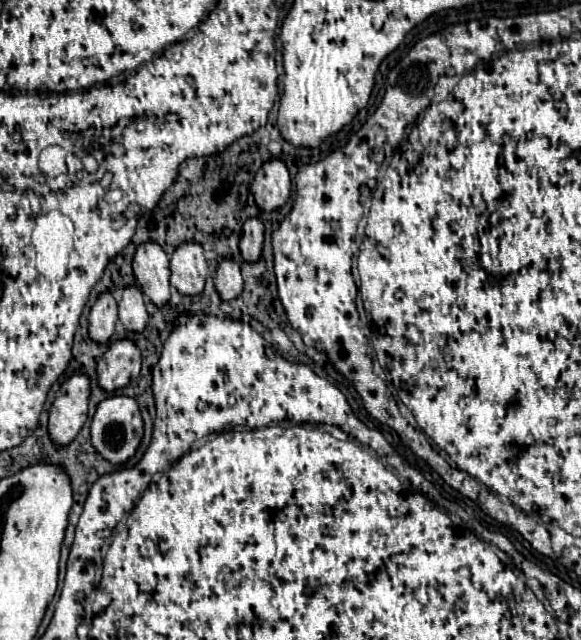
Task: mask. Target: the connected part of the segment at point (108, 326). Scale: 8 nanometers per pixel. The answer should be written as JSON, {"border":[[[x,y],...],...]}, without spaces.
{"border":[[[103,292],[89,314],[89,336],[93,342],[103,344],[109,342],[111,334],[115,332],[117,322],[117,302],[111,292]]]}

